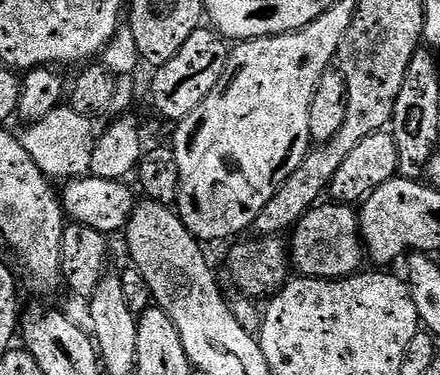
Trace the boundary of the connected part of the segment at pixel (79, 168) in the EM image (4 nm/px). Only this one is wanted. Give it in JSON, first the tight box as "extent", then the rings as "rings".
{"extent":[19,105,99,181],"rings":[[[60,105],[39,121],[26,126],[25,133],[21,133],[19,138],[27,153],[31,154],[36,167],[46,178],[53,181],[84,178],[90,174],[92,151],[99,135],[99,129],[96,129],[94,123],[94,120],[79,115],[72,107]]]}

